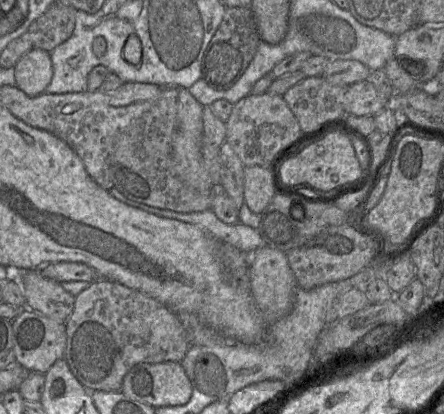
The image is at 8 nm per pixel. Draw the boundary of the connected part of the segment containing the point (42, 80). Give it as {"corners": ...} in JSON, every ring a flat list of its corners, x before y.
{"corners":[[32,49,16,63,16,86,30,97,45,92,53,77,50,52]]}

